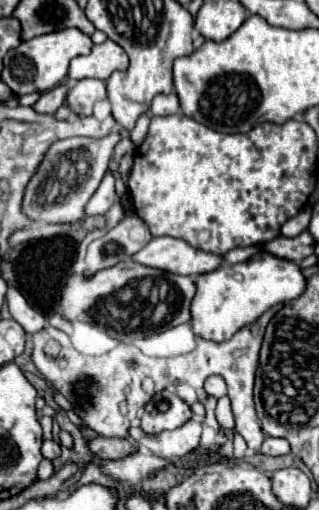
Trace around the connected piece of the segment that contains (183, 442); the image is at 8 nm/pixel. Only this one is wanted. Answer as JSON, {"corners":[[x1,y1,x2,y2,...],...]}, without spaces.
{"corners":[[195,419,187,421,185,425,181,425,179,429,173,431,163,431,159,435,147,435,143,433,137,425,131,425,129,429,129,437,141,445,147,447,149,451,153,451,157,457,163,459,173,459,173,457,183,457,189,451,193,451,199,445,201,439,201,429,203,425]]}

